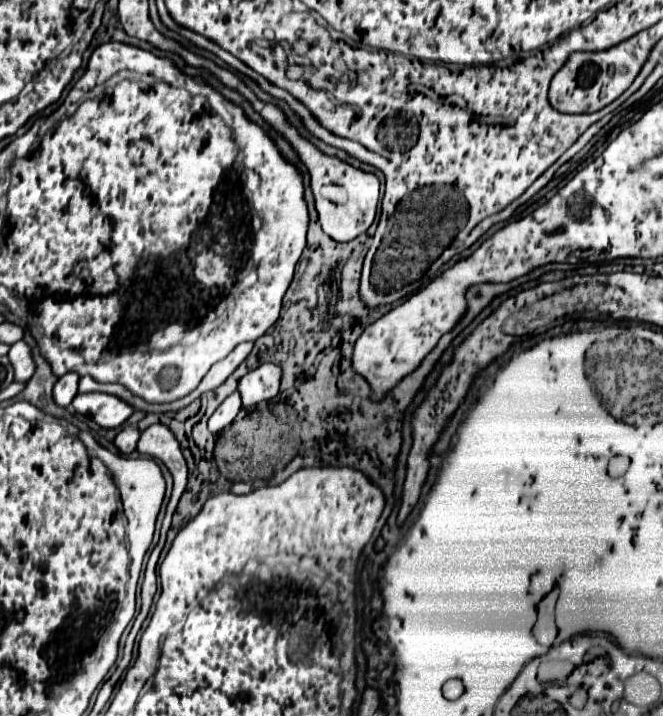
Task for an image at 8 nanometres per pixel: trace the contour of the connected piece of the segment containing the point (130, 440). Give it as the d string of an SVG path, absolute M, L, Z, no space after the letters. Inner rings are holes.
M125 426L125 428L117 434L117 438L115 438L115 446L117 446L123 454L131 454L131 452L137 448L139 436L141 436L141 432L139 432L137 428Z

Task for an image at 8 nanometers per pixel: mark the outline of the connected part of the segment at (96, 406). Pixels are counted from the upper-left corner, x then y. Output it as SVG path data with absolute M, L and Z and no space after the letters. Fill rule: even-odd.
M77 394L71 402L79 414L93 418L103 428L119 428L131 414L133 408L113 394Z

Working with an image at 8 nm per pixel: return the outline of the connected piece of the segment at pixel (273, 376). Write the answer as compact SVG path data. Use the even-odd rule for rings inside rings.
M261 364L257 370L251 370L249 374L245 374L245 378L241 378L239 382L243 408L275 398L279 392L281 376L283 372L277 364Z

